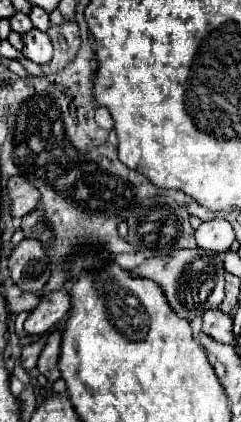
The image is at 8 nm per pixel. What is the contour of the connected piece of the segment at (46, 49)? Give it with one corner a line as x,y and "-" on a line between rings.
30,29
28,33
22,35
24,41
24,49
22,53
32,59
38,65
46,65
52,59
52,43
50,37
44,31
38,29

